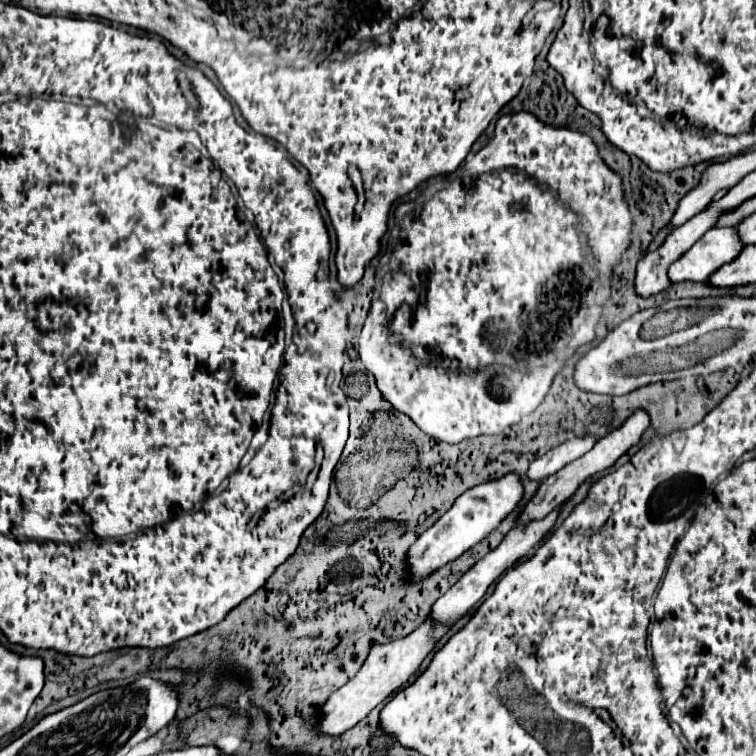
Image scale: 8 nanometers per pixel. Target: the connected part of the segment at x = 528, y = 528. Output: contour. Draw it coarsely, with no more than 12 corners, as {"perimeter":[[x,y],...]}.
{"perimeter":[[562,506],[518,522],[438,602],[432,618],[456,622],[496,578],[554,528]]}

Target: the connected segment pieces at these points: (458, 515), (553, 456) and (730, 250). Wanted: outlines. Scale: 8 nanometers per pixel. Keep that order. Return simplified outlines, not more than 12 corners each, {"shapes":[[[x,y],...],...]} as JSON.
{"shapes":[[[520,474],[482,482],[410,548],[420,580],[482,542],[524,496]],[[594,434],[570,438],[534,460],[530,480],[544,480],[596,444]],[[734,228],[708,230],[670,266],[670,280],[706,282],[742,252]]]}

